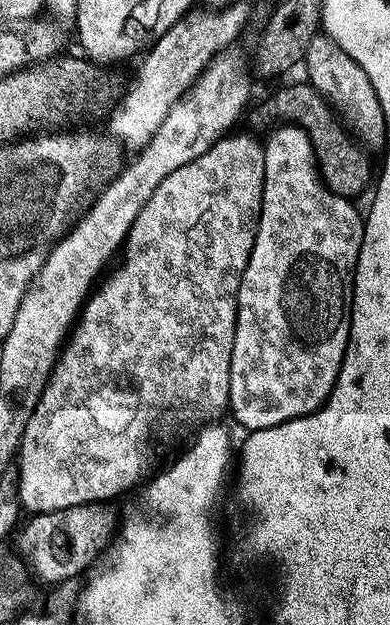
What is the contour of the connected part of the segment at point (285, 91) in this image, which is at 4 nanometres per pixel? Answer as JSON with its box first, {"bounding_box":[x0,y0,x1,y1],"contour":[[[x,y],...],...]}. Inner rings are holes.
{"bounding_box":[259,82,373,197],"contour":[[[310,82],[291,83],[283,87],[271,103],[267,103],[259,111],[259,119],[263,123],[274,124],[276,121],[286,121],[297,126],[311,139],[315,150],[315,162],[318,166],[323,184],[333,193],[356,197],[368,187],[373,179],[371,163],[367,160],[368,152],[349,134],[346,126],[337,118],[336,112],[324,96],[320,95]],[[274,119],[279,119],[275,120]],[[371,179],[371,180],[370,180]]]}

